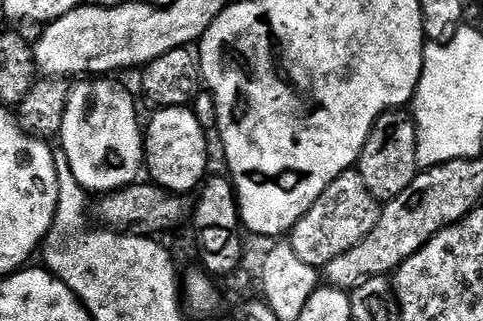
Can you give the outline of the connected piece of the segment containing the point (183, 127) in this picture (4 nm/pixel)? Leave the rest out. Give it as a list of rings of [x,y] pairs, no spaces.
[[[190,106],[185,107],[165,107],[154,112],[151,120],[145,123],[145,167],[151,176],[150,182],[170,193],[189,193],[204,182],[208,174],[209,146],[207,147],[207,135],[203,132],[203,127],[199,124]]]

